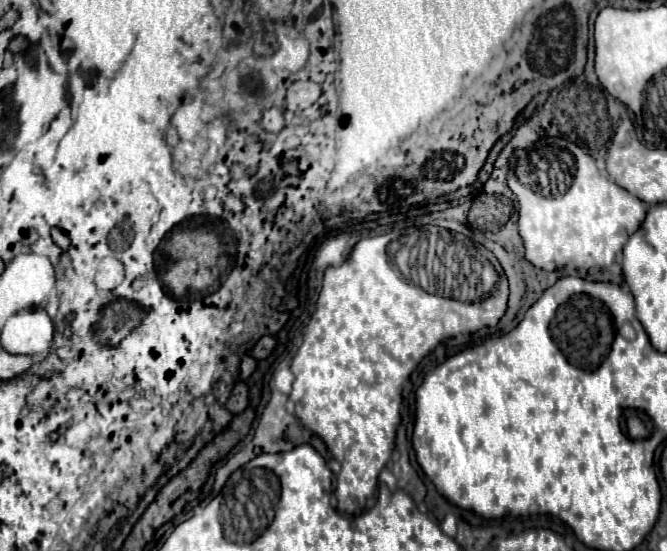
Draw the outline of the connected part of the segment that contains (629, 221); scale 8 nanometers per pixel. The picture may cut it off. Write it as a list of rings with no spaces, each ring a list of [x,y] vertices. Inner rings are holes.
[[[543,136],[541,140],[543,142],[537,142],[535,150],[531,152],[517,150],[511,158],[511,172],[507,174],[509,188],[519,198],[517,226],[525,242],[527,260],[545,272],[573,266],[581,276],[585,276],[585,272],[589,272],[591,268],[597,268],[597,270],[609,268],[615,262],[617,254],[627,244],[629,236],[641,228],[647,214],[643,202],[631,196],[627,190],[619,188],[609,178],[605,178],[597,170],[595,160],[583,148],[571,144],[565,138]]]

